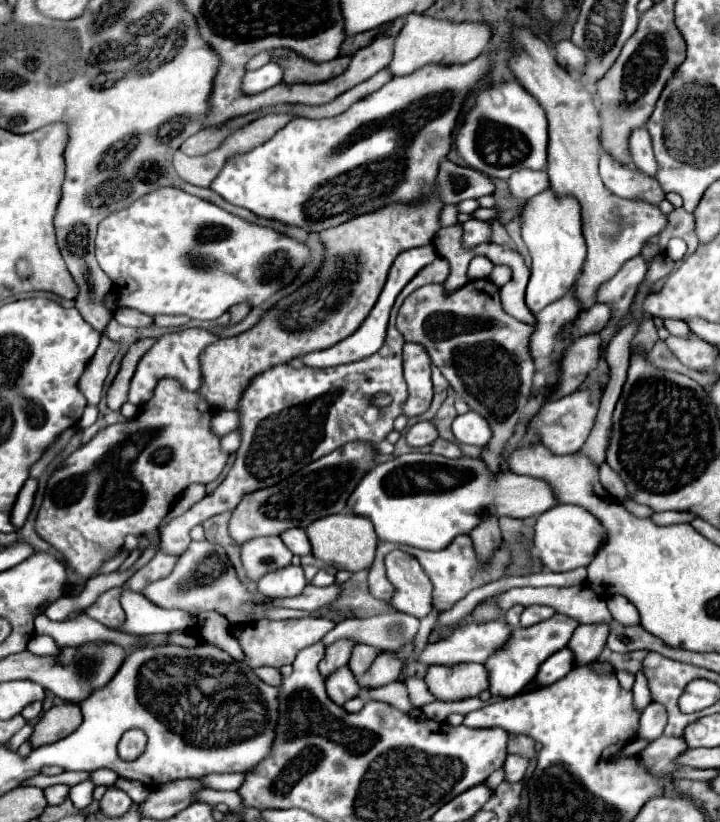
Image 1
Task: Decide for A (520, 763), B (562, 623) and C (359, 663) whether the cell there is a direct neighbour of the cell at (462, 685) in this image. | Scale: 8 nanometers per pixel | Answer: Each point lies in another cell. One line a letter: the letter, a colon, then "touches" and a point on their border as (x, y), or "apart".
A: apart
B: touches (487, 674)
C: apart

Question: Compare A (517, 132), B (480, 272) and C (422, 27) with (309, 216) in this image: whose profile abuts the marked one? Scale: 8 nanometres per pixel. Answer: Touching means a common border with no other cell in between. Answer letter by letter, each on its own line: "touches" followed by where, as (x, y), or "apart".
A: touches (452, 135)
B: apart
C: touches (441, 63)

